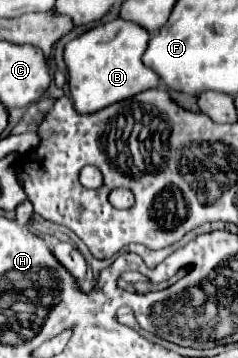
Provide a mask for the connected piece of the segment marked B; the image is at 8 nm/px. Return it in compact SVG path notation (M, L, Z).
M115 18L83 32L79 38L65 44L63 60L69 72L67 84L73 106L79 114L91 114L95 110L101 110L119 100L133 98L135 94L161 84L159 76L141 62L141 56L147 48L147 40L149 34L141 26Z

